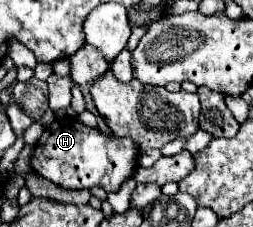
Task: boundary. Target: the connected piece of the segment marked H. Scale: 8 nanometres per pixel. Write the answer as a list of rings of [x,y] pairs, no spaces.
[[[62,117],[44,129],[34,147],[32,169],[64,189],[92,189],[98,185],[106,193],[116,193],[138,169],[138,155],[140,149],[130,137],[114,137],[100,129],[84,127],[74,117]]]

